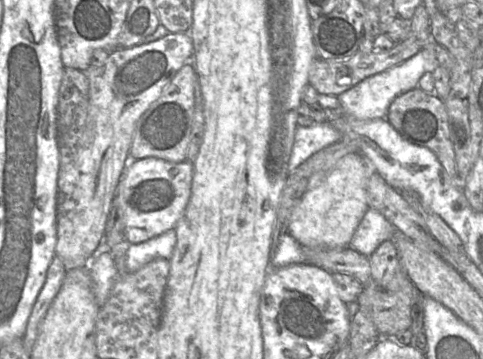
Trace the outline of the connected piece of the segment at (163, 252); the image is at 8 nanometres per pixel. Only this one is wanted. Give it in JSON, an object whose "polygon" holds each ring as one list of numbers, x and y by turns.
{"polygon":[[170,229,147,241,131,244,126,255,126,271,138,271,156,258,170,260,177,242,175,229]]}

